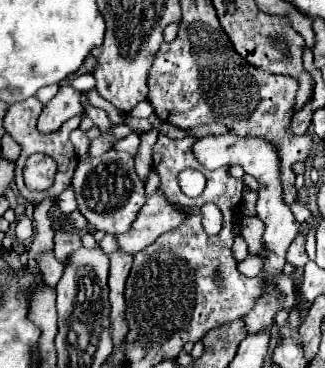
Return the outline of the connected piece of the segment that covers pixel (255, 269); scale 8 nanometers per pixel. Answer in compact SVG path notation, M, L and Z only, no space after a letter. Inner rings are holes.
M249 254L243 262L237 264L237 270L243 274L243 276L253 278L258 276L263 269L265 260L259 258L257 255Z

